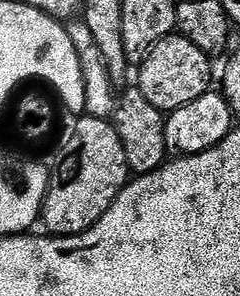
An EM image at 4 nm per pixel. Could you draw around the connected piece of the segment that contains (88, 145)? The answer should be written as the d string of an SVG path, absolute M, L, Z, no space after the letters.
M84 115L77 119L75 130L77 134L73 137L73 146L70 147L69 154L57 166L52 166L49 190L45 202L41 205L40 224L45 225L46 234L55 237L78 237L89 230L111 208L113 201L121 194L131 177L127 155L123 155L123 143L119 143L119 135L112 120L97 120Z

